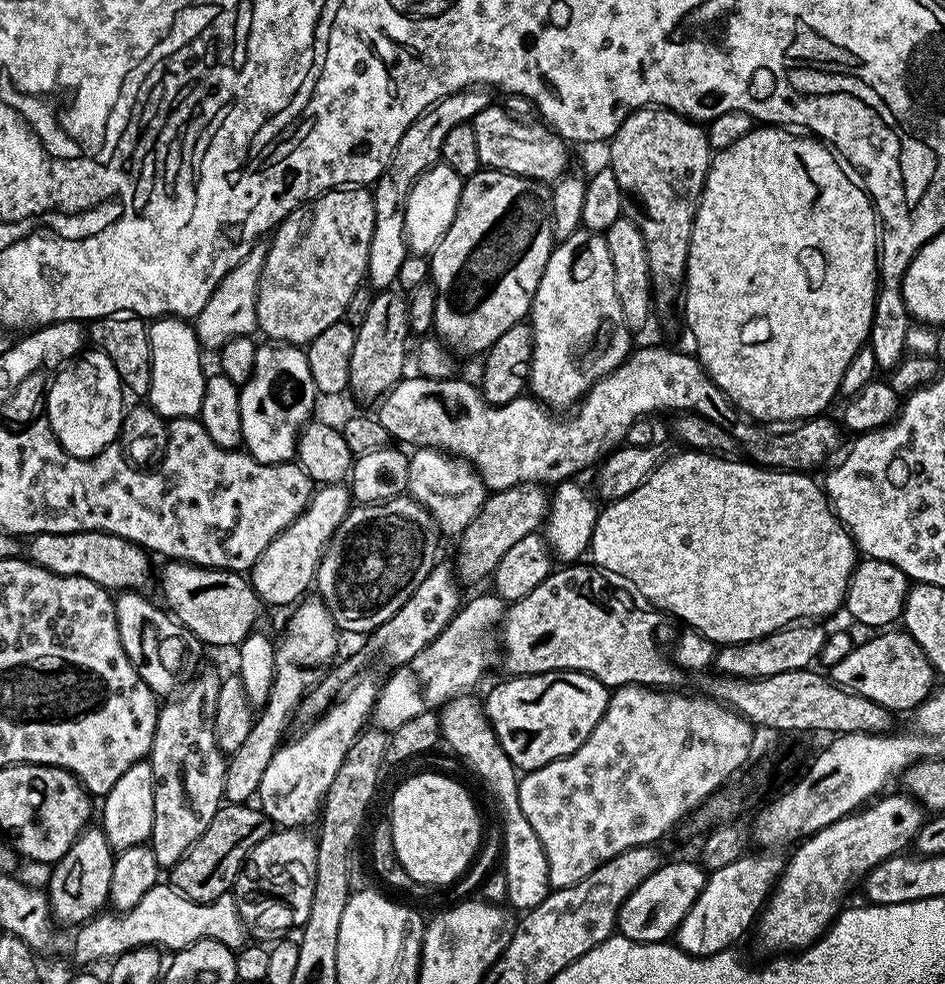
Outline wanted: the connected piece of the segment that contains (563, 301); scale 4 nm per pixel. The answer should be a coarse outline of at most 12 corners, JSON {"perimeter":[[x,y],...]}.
{"perimeter":[[603,234],[553,247],[530,392],[571,409],[628,359]]}

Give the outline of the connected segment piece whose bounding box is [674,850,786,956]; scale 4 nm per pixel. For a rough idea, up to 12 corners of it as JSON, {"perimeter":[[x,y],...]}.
{"perimeter":[[776,850],[708,872],[674,933],[691,956],[731,949],[784,870]]}

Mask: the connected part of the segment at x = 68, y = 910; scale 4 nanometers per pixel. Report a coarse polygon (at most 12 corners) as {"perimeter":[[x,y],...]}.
{"perimeter":[[89,826],[51,869],[46,891],[61,925],[108,904],[114,850]]}

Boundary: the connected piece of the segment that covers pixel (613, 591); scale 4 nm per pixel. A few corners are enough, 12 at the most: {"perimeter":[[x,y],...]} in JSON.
{"perimeter":[[591,563],[507,605],[512,676],[585,672],[609,690],[685,673]]}

